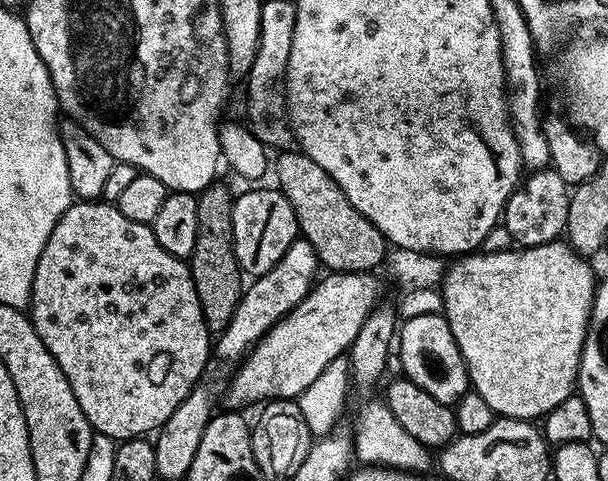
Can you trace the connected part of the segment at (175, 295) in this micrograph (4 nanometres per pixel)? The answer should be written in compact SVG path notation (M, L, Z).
M74 202L58 219L40 254L40 260L36 262L28 315L36 334L40 334L40 342L48 346L48 354L52 354L60 370L64 370L64 378L68 378L68 386L72 386L72 394L76 394L76 402L80 402L84 418L88 418L91 428L97 435L107 436L115 442L137 440L150 434L146 432L153 433L161 429L162 424L168 422L168 418L172 418L176 406L180 406L180 402L184 402L184 398L188 398L190 391L201 381L198 379L201 378L210 356L212 360L212 333L202 319L200 299L197 298L196 286L193 285L189 263L181 256L168 254L168 250L164 250L164 246L156 242L156 234L151 225L132 222L132 218L124 218L117 203Z

